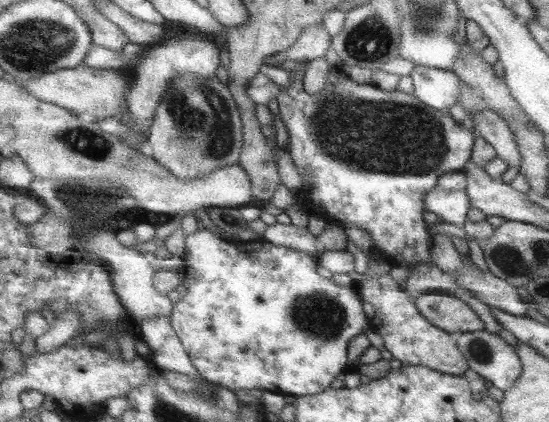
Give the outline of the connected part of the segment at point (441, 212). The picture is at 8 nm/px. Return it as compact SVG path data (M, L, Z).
M434 186L424 197L425 211L438 216L445 223L460 227L467 221L468 209L471 209L465 191L445 191Z

